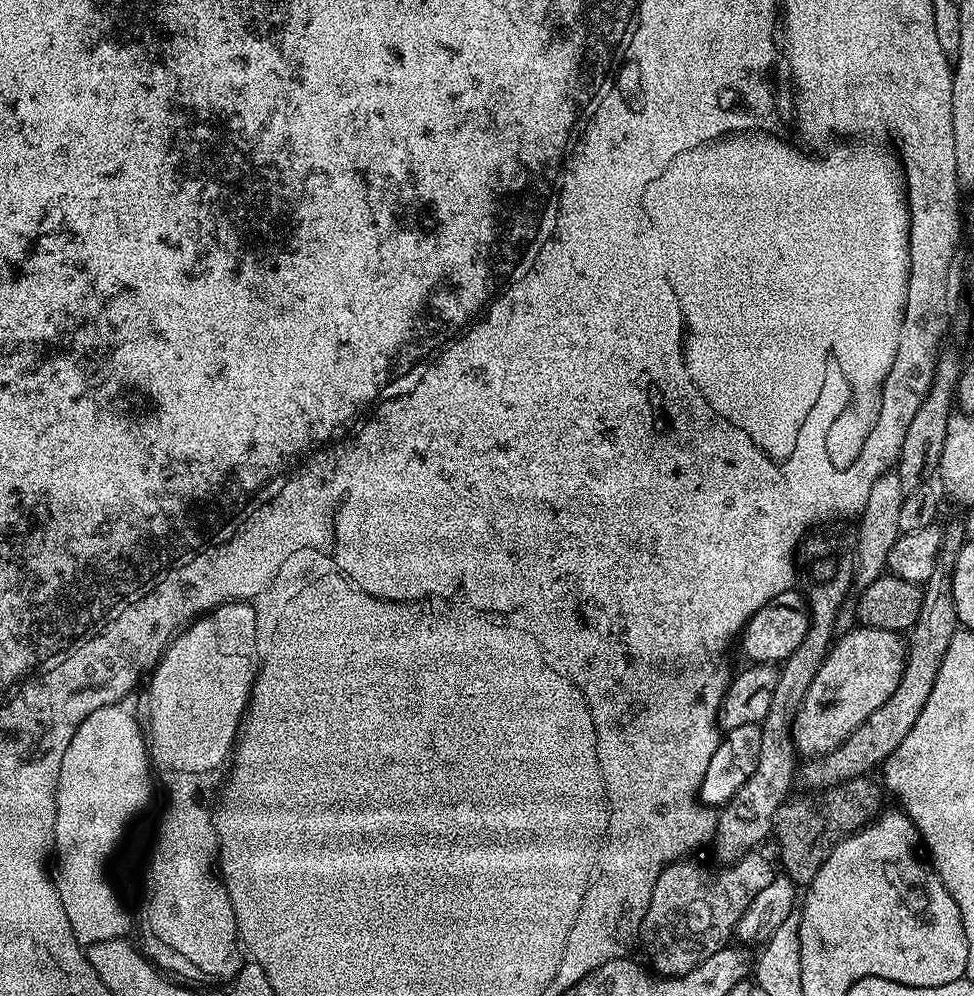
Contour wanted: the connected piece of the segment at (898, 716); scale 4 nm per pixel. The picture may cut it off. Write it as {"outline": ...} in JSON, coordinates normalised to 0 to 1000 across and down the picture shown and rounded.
{"outline":[[[976,569],[959,571],[953,578],[953,586],[948,587],[948,592],[947,612],[931,640],[928,675],[924,679],[918,697],[914,697],[912,704],[901,709],[897,717],[890,719],[860,750],[847,755],[845,759],[831,762],[830,768],[826,771],[824,768],[820,772],[820,782],[825,782],[831,787],[829,789],[831,792],[841,793],[852,787],[860,787],[864,783],[875,783],[878,779],[894,776],[893,773],[898,767],[899,770],[907,768],[926,745],[926,741],[934,737],[938,725],[943,725],[943,717],[947,717],[951,709],[961,678],[975,649],[975,641],[979,641],[979,637],[984,634],[982,609],[977,599]]]}

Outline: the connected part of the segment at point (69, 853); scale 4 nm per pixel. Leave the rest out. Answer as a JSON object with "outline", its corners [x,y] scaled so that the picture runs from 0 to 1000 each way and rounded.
{"outline":[[[111,708],[90,718],[68,757],[65,758],[64,769],[60,777],[57,790],[57,814],[61,816],[60,835],[61,850],[55,858],[55,883],[57,893],[64,902],[64,914],[68,914],[68,922],[74,920],[74,884],[103,884],[103,870],[108,855],[115,851],[116,843],[127,831],[127,823],[143,820],[144,813],[152,805],[152,790],[158,787],[158,773],[150,739],[139,721],[124,708]]]}

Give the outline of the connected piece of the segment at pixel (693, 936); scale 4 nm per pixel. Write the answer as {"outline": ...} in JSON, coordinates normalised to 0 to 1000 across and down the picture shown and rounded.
{"outline":[[[777,857],[761,859],[753,863],[740,876],[726,876],[710,861],[685,867],[671,886],[671,898],[667,898],[667,910],[663,922],[659,922],[657,944],[665,951],[668,971],[679,980],[708,978],[729,958],[740,955],[748,943],[753,943],[756,928],[762,918],[785,890],[791,890],[795,872]]]}

